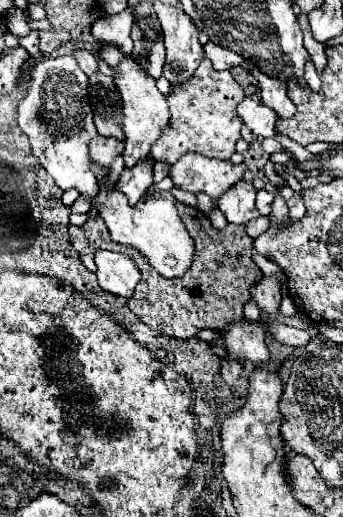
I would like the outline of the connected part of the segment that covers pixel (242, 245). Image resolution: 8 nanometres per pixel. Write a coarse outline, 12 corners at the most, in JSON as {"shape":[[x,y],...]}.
{"shape":[[177,204],[195,240],[185,276],[161,278],[137,250],[129,298],[153,334],[197,338],[243,320],[263,278],[245,226],[217,230]]}

